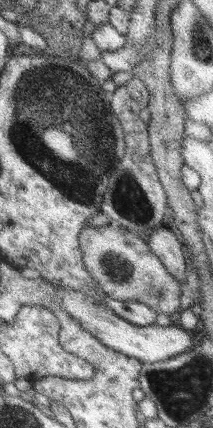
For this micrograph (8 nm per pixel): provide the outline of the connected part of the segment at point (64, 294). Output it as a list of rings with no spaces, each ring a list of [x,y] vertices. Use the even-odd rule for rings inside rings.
[[[55,287],[55,300],[58,300],[61,308],[66,313],[69,313],[102,345],[124,354],[126,357],[140,360],[141,363],[156,363],[160,360],[172,359],[181,353],[186,353],[195,344],[195,336],[190,335],[180,326],[158,326],[154,323],[144,327],[138,327],[112,313],[104,304],[95,303],[95,301],[92,301],[89,297],[77,291]]]

